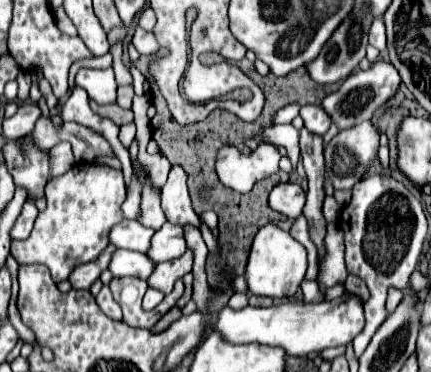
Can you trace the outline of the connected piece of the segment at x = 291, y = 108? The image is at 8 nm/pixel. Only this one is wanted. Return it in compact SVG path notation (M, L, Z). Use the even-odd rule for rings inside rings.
M293 102L293 104L287 104L283 110L279 110L279 114L275 116L275 124L287 124L291 122L295 116L297 116L297 110L299 110L299 104Z

